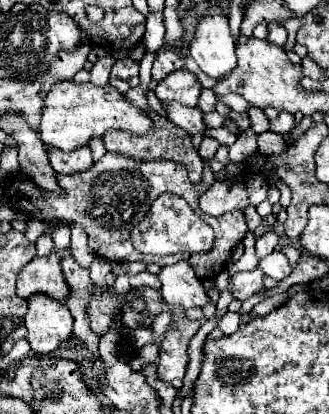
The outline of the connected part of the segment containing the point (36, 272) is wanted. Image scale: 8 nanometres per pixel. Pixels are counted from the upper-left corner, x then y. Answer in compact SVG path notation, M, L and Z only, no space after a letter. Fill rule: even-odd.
M51 251L45 257L35 255L17 277L17 295L29 297L33 293L43 293L53 297L57 303L67 305L71 297L71 287L67 285L61 271L61 257L57 251Z

